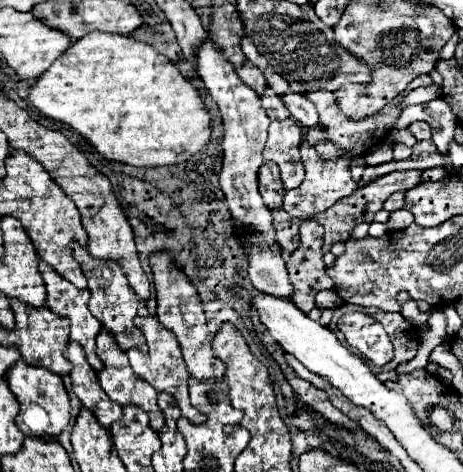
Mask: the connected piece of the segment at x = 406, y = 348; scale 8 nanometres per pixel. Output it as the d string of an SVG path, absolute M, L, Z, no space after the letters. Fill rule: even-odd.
M362 308L362 312L370 314L376 318L388 332L392 344L394 344L394 360L384 368L384 370L396 370L400 364L412 360L418 350L418 330L404 320L402 314L390 314L390 312L380 312L378 308Z

